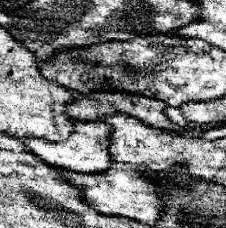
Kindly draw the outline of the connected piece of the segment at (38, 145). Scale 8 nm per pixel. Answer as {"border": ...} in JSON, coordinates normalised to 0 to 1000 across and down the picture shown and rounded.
{"border":[[[336,535],[327,579],[301,614],[283,623],[212,623],[177,605],[124,605],[106,614],[115,649],[186,684],[221,728],[239,737],[310,737],[319,754],[451,754],[451,737],[487,737],[487,675],[478,675],[478,632],[487,632],[487,544],[469,535]]]}

